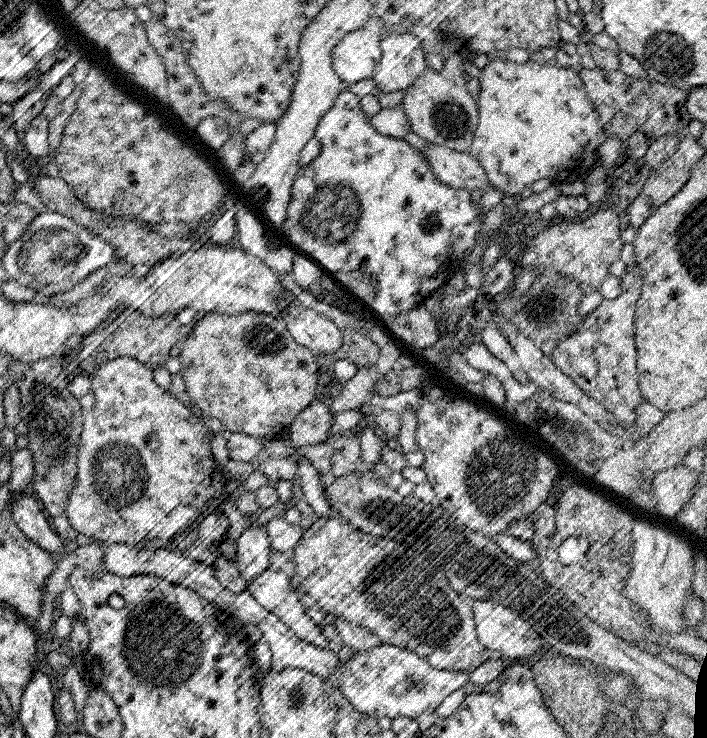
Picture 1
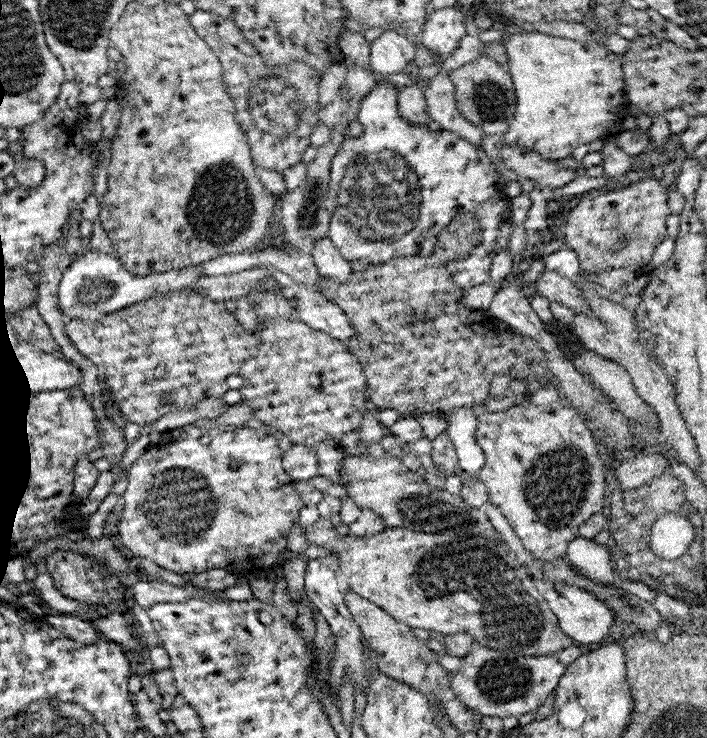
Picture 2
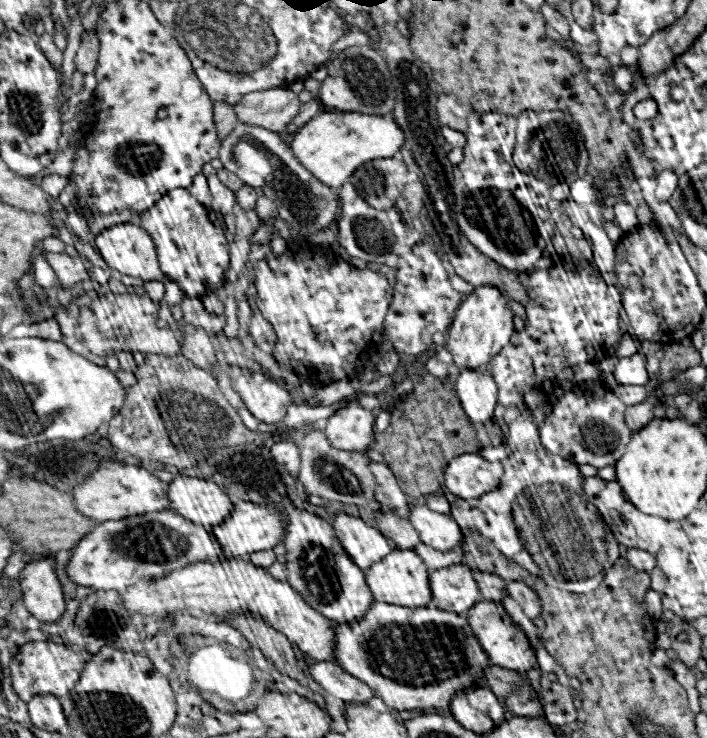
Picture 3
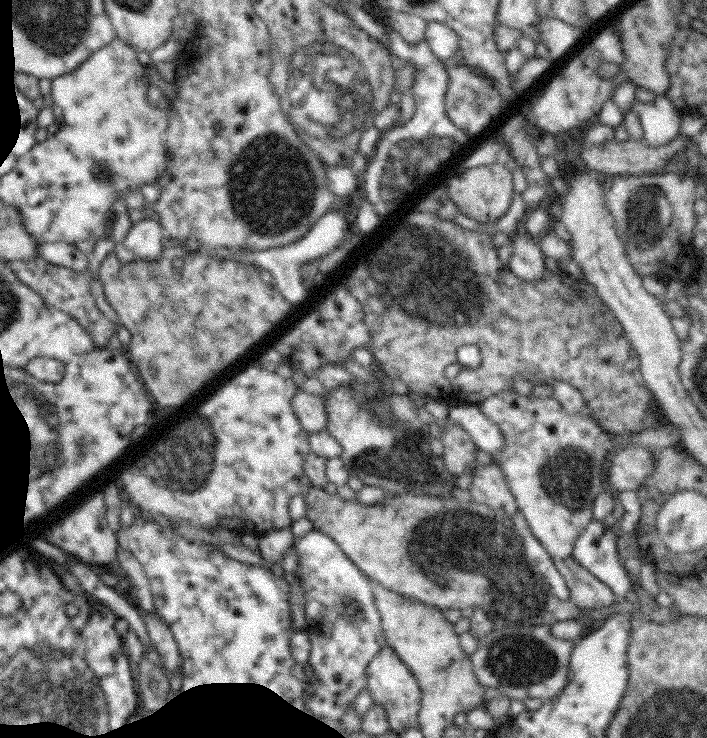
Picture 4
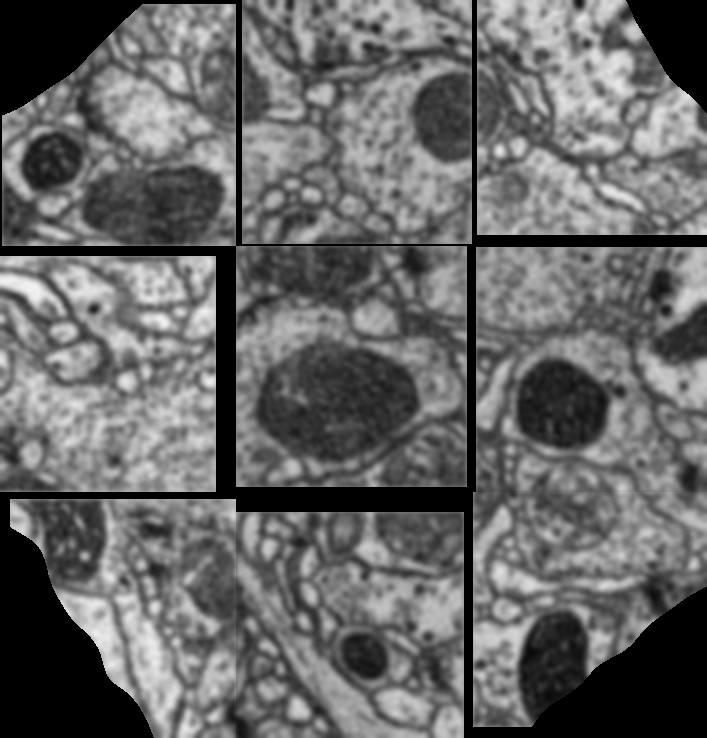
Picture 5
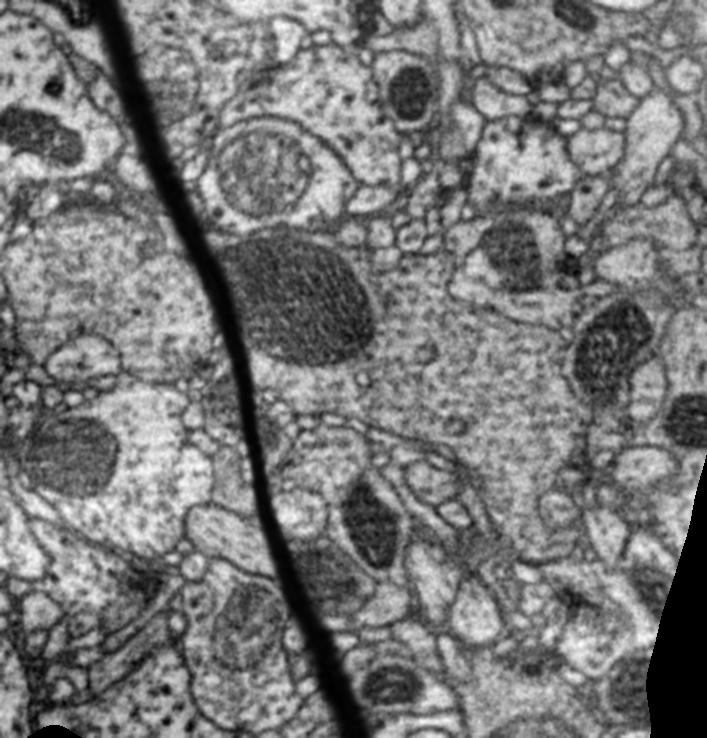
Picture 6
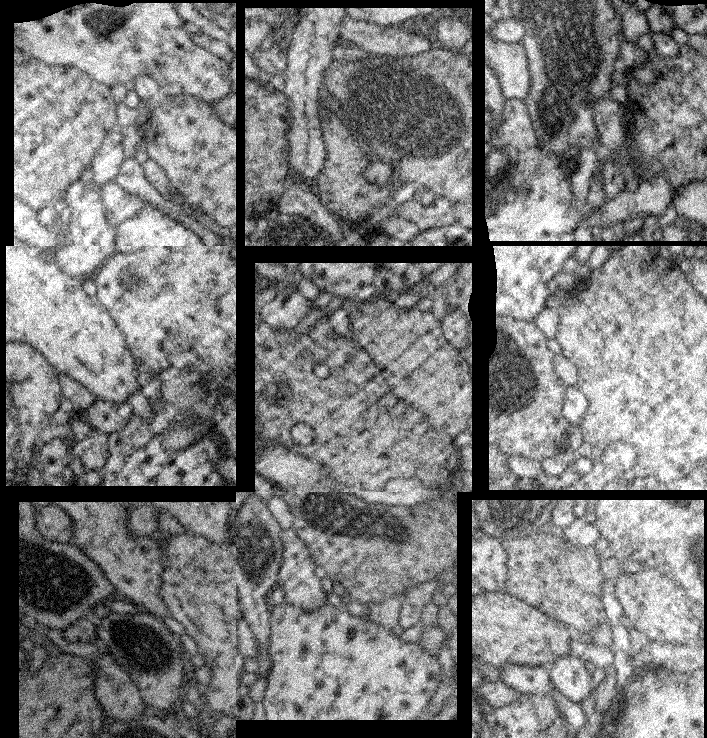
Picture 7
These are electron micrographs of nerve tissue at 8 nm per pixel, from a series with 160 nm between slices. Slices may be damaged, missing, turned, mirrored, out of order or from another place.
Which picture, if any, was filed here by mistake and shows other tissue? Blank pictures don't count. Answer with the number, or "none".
3

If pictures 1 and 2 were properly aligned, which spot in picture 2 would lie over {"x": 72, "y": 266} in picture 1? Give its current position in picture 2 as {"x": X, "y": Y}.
{"x": 110, "y": 304}

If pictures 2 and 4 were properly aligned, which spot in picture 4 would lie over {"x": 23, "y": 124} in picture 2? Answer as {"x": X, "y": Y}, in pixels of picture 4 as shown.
{"x": 69, "y": 80}

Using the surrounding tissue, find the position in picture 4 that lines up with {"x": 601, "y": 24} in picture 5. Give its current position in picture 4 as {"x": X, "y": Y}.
{"x": 40, "y": 479}

